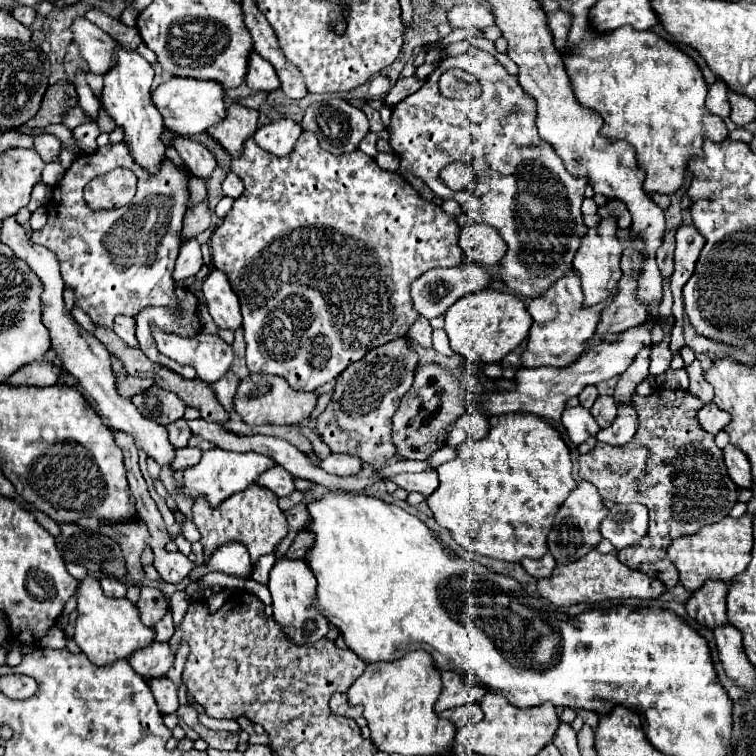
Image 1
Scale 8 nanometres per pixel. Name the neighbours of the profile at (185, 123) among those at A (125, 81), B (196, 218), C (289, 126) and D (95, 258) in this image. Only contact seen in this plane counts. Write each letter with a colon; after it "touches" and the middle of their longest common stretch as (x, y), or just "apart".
A: touches (158, 109)
B: apart
C: apart
D: apart

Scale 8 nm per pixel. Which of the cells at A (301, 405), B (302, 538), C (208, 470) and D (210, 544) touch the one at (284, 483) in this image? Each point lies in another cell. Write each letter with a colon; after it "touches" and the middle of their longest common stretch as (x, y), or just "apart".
A: apart
B: apart
C: touches (264, 472)
D: touches (268, 488)

